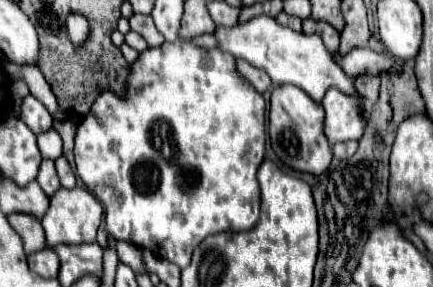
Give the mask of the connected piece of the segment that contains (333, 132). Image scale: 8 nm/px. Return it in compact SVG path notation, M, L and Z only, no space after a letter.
M329 89L321 105L325 109L323 133L331 145L341 141L359 141L365 131L363 97L349 97L337 89Z

